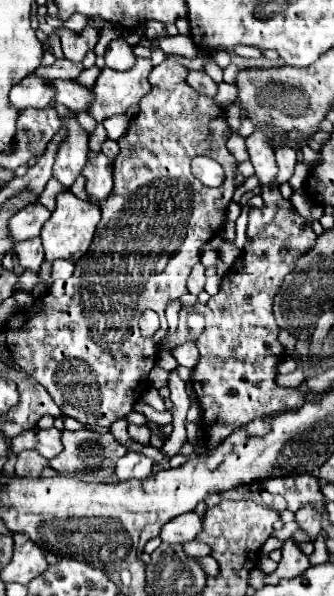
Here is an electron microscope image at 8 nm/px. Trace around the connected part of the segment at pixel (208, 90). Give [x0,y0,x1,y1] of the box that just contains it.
[186,72,218,98]

